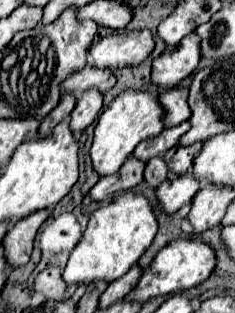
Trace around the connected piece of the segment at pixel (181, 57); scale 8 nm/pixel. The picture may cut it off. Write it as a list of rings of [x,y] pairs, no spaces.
[[[189,34],[179,42],[173,52],[163,52],[159,58],[153,60],[151,80],[163,88],[175,88],[183,78],[187,78],[199,64],[201,50],[199,50],[199,36]]]

